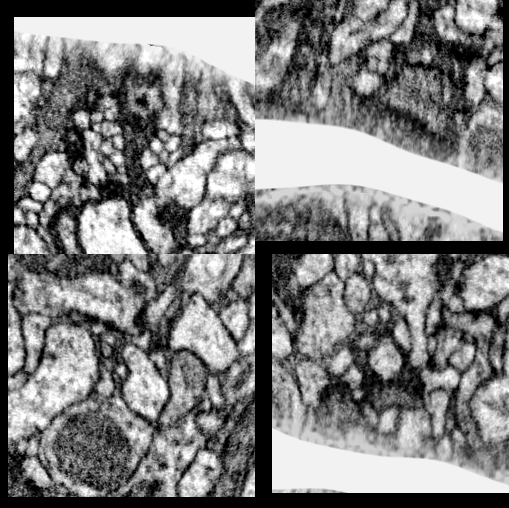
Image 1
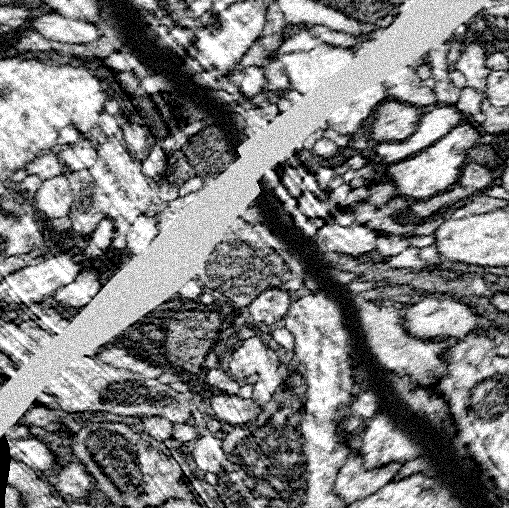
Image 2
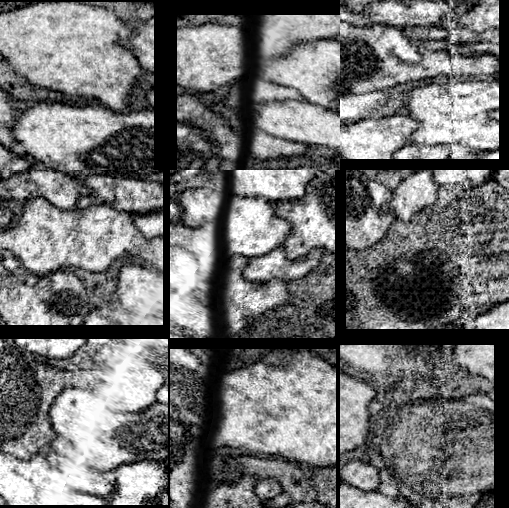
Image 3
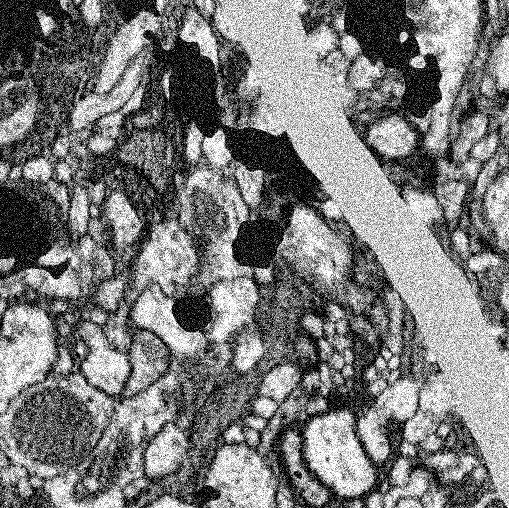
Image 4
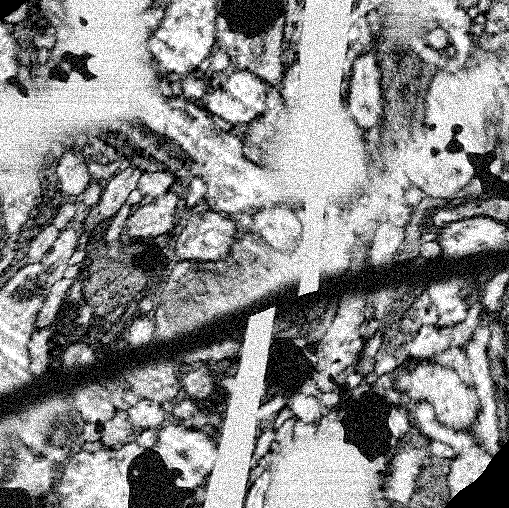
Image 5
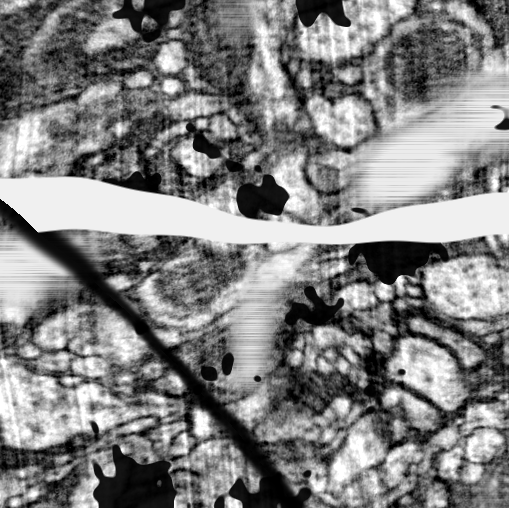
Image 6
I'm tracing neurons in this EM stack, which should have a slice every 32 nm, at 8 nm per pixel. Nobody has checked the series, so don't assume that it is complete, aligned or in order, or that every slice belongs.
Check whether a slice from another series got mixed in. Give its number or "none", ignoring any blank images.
3

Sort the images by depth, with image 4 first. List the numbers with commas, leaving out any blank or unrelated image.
4, 1, 6, 5, 2

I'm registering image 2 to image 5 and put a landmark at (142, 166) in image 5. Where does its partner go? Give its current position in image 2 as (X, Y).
(268, 408)

